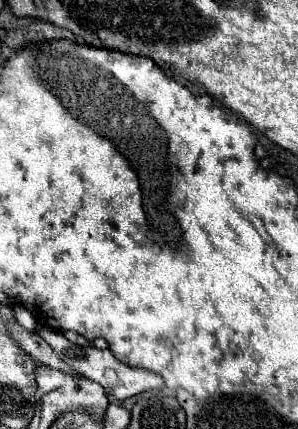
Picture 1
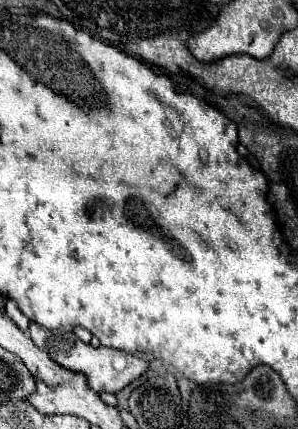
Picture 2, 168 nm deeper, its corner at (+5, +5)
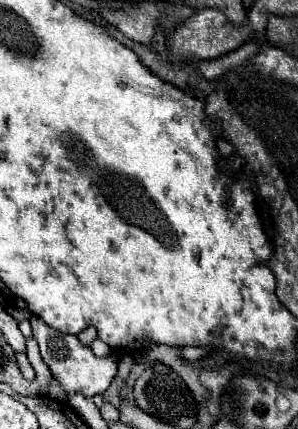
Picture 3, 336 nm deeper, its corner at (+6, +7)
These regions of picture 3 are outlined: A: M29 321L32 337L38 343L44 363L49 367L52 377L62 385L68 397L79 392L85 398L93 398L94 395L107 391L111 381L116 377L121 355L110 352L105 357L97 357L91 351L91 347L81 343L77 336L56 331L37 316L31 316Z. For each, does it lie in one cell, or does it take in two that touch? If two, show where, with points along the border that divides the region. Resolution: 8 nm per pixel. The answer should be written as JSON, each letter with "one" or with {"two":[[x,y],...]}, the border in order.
{"A":"one"}

